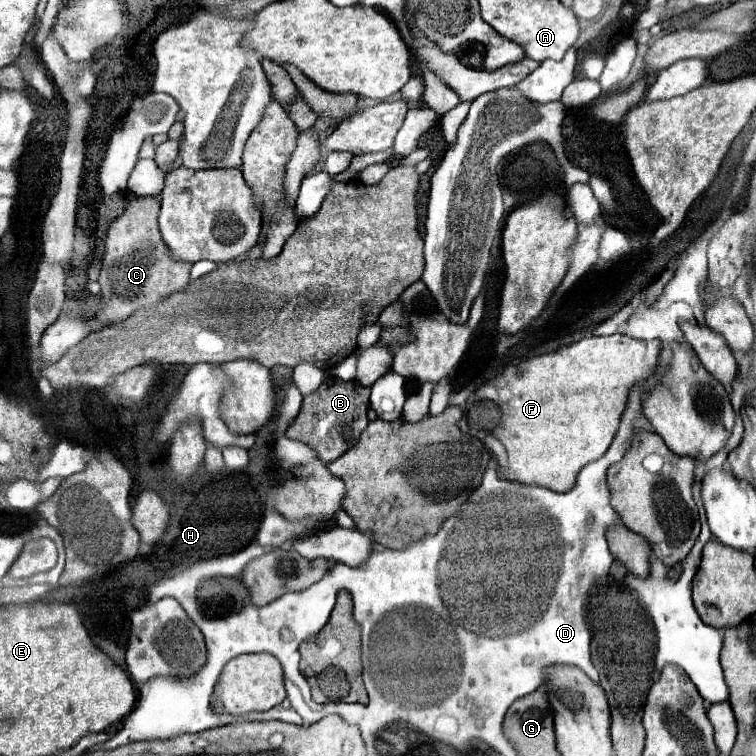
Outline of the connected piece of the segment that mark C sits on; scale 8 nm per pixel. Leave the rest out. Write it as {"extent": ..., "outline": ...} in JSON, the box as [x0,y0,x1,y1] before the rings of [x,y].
{"extent":[97,197,191,327],"outline":[[[137,197],[129,201],[123,215],[119,215],[109,225],[105,255],[99,273],[103,297],[103,309],[97,313],[99,327],[123,321],[133,311],[155,305],[173,291],[187,287],[191,263],[173,259],[173,255],[169,255],[169,247],[165,247],[165,241],[161,239],[157,213],[159,213],[157,197]]]}

